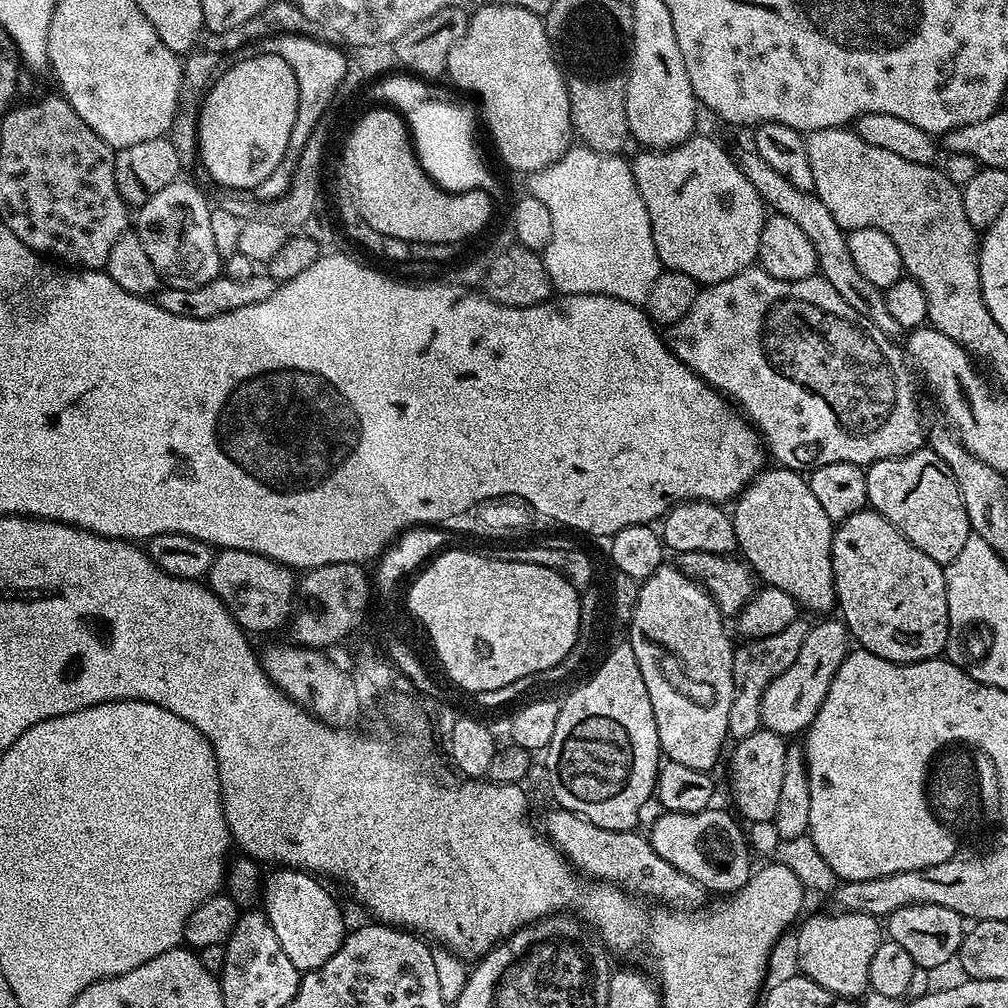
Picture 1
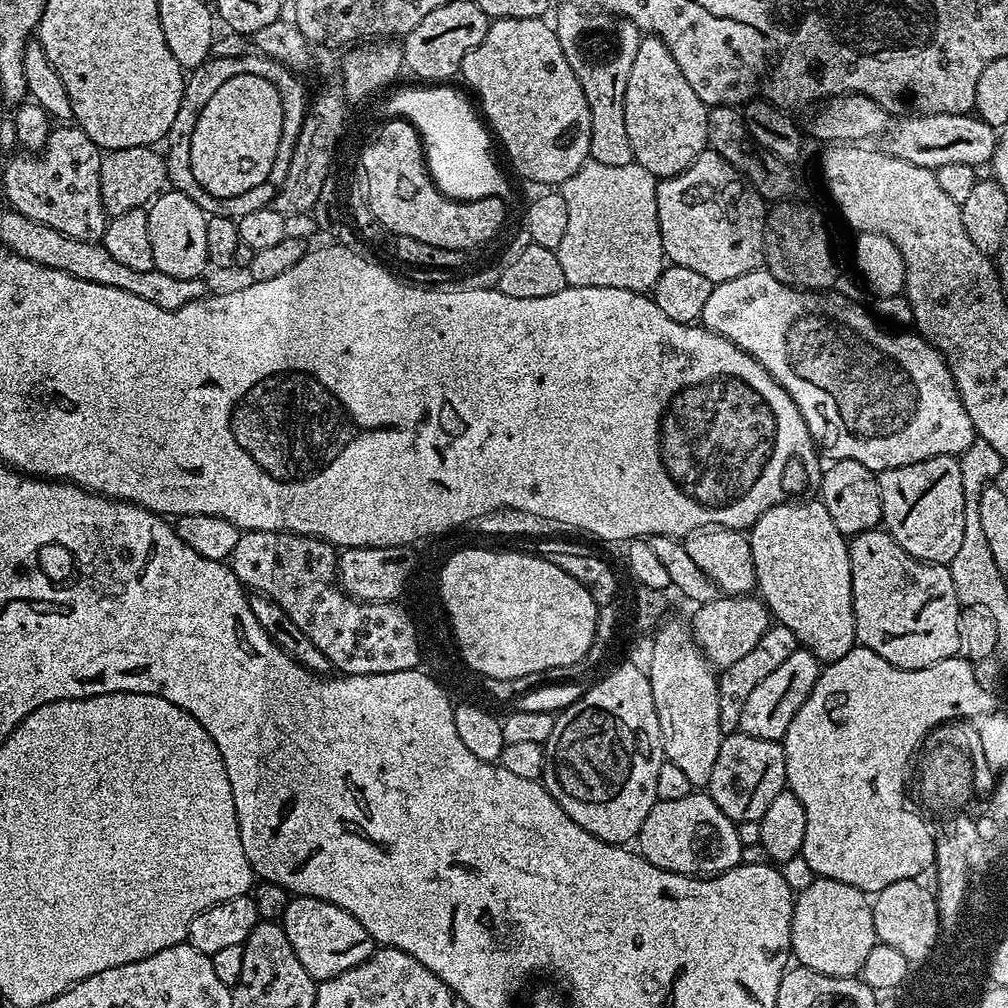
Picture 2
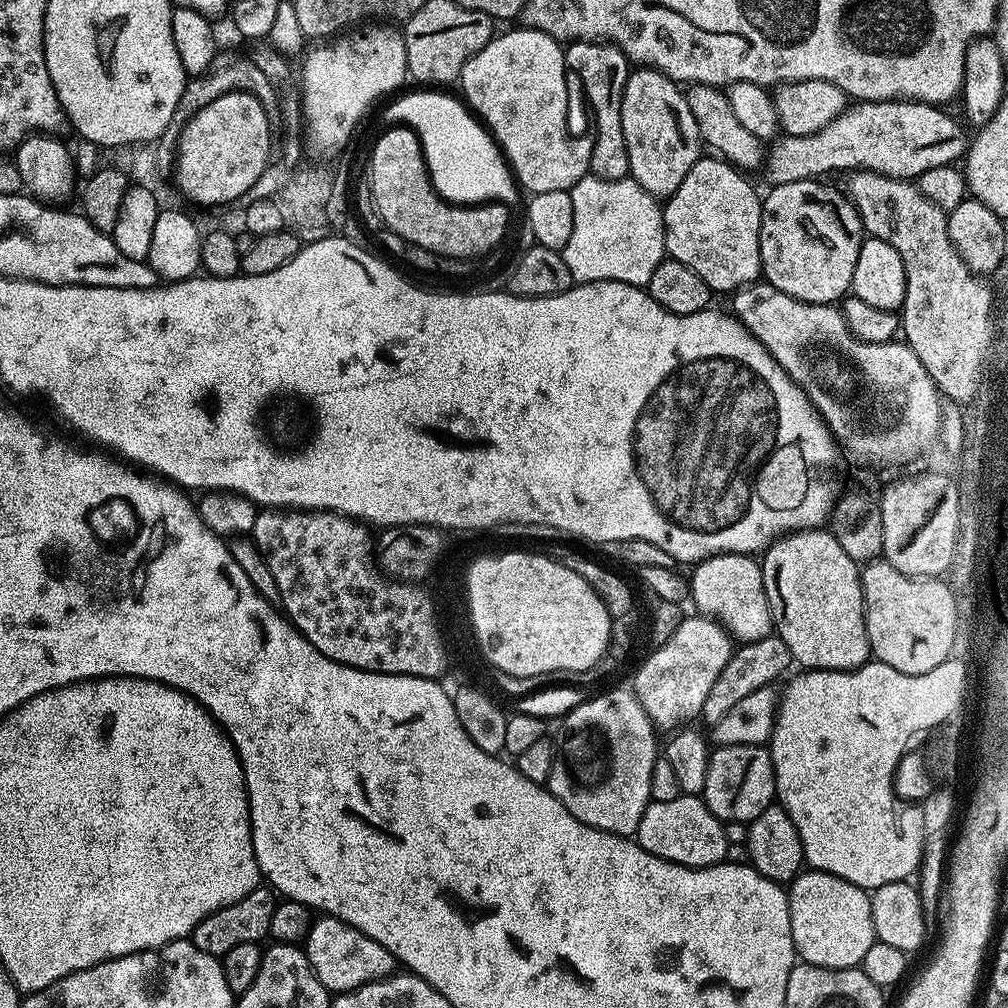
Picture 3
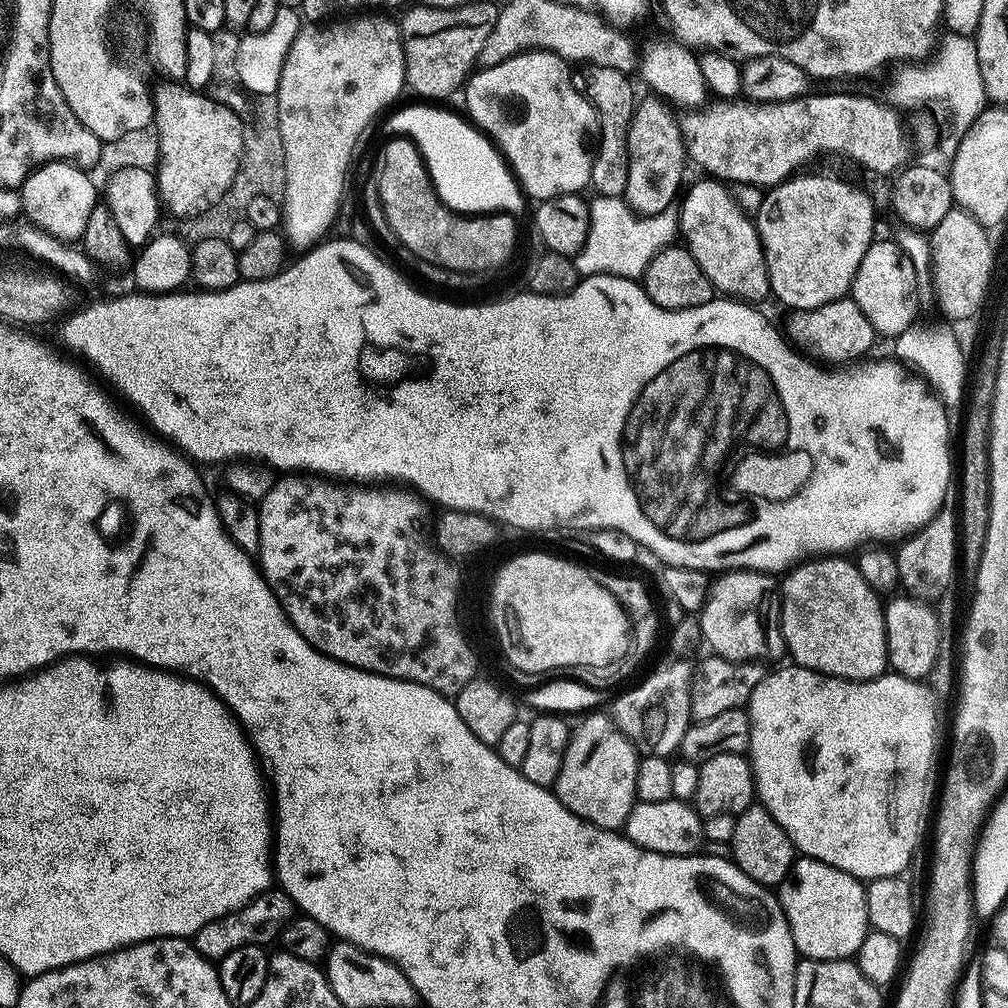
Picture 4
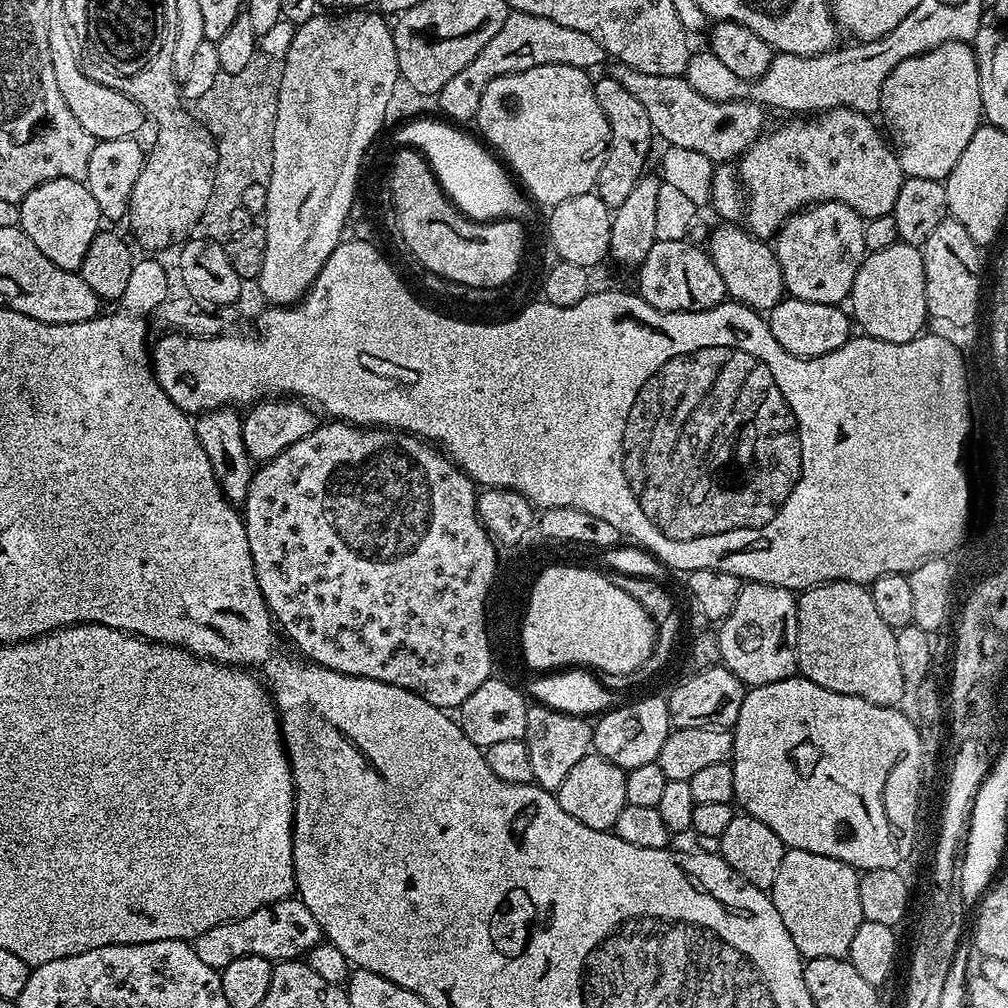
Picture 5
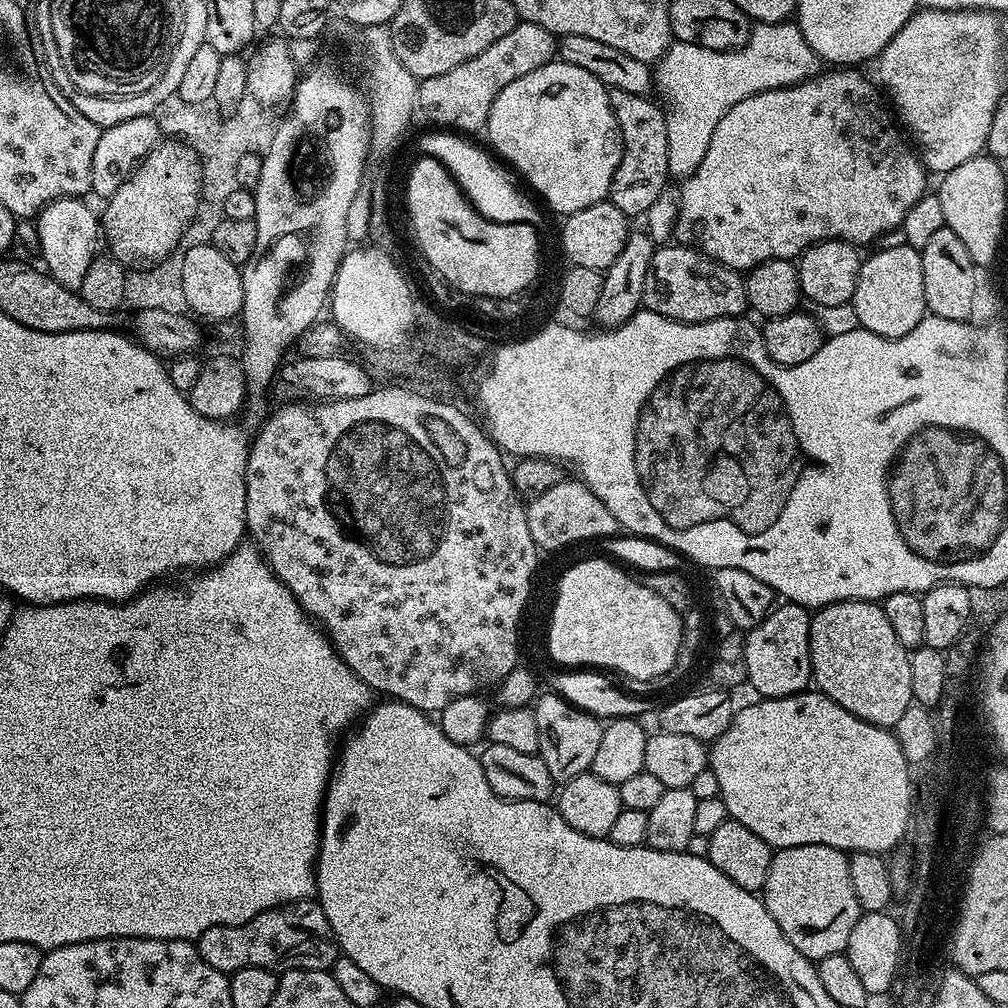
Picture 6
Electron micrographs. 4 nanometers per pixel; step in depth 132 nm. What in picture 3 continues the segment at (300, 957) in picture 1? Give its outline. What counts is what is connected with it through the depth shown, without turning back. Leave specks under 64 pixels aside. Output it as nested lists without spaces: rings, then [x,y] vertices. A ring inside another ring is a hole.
[[[321,915],[313,923],[308,931],[306,951],[318,982],[332,994],[353,992],[364,984],[391,977],[398,968],[397,960],[386,946],[374,942],[374,938],[366,938],[366,934],[333,916]]]

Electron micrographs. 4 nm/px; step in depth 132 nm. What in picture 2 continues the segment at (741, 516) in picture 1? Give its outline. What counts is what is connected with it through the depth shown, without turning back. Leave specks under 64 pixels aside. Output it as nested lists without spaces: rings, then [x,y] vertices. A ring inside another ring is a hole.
[[[813,498],[809,504],[800,503],[804,502],[789,502],[774,506],[770,510],[763,512],[753,522],[750,529],[750,539],[752,542],[752,557],[754,558],[754,566],[756,567],[756,588],[764,603],[767,604],[768,611],[774,617],[775,623],[786,626],[786,630],[790,630],[790,634],[794,634],[799,647],[813,652],[821,662],[839,662],[842,657],[848,654],[850,649],[857,647],[858,644],[856,639],[856,619],[854,618],[854,606],[852,605],[852,559],[848,553],[849,541],[838,530],[838,526],[834,526],[834,522],[830,522],[830,514],[823,502]]]

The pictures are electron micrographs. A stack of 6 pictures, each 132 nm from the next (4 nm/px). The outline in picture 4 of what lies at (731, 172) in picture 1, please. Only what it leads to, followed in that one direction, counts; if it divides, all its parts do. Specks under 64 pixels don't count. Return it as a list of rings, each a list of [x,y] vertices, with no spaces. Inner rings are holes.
[[[700,178],[697,184],[689,183],[678,204],[680,214],[680,236],[688,253],[702,266],[702,274],[710,278],[713,289],[725,297],[741,302],[760,302],[769,299],[772,287],[766,270],[766,258],[760,245],[753,217],[736,205],[736,200],[727,192],[725,185],[715,178]]]

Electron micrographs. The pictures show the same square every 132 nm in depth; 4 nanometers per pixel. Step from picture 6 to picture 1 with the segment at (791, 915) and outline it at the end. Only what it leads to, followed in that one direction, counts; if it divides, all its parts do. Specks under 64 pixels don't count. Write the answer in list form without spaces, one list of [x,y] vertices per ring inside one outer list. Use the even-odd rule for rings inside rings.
[[[833,911],[831,915],[812,916],[799,925],[800,933],[796,936],[799,971],[834,994],[863,997],[869,991],[870,958],[874,958],[874,950],[878,950],[882,939],[881,921],[857,912]]]

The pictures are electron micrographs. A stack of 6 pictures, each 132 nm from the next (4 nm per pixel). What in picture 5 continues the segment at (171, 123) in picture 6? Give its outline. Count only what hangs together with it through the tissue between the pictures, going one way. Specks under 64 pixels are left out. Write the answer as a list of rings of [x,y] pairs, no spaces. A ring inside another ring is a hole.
[[[257,54],[239,71],[220,75],[206,93],[193,101],[193,115],[218,136],[220,156],[212,179],[210,201],[206,202],[191,239],[223,241],[230,234],[231,213],[241,207],[243,191],[252,185],[267,183],[272,172],[274,122],[277,121],[278,90],[283,73],[281,59]]]

